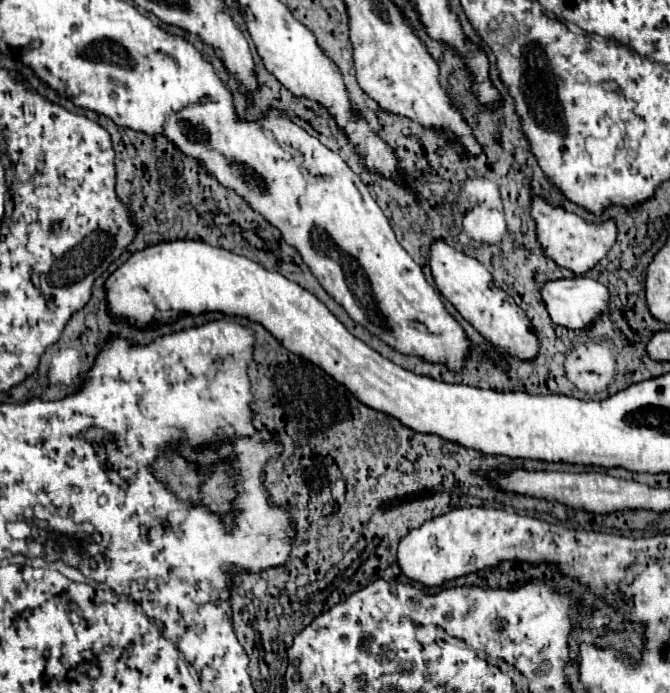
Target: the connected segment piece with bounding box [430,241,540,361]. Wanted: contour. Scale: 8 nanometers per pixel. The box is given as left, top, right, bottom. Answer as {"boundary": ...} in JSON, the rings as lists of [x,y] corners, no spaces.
{"boundary":[[[436,241],[436,243],[432,243],[430,267],[432,267],[432,275],[434,275],[434,281],[436,281],[436,287],[440,289],[440,293],[460,311],[460,315],[484,339],[488,339],[496,349],[502,349],[516,359],[530,361],[530,359],[538,357],[540,339],[538,339],[538,333],[534,331],[534,327],[530,327],[530,319],[506,291],[502,291],[500,287],[494,285],[492,275],[480,261],[452,249],[444,241]]]}

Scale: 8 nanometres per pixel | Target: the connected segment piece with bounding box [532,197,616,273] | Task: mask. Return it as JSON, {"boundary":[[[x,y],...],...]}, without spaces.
{"boundary":[[[540,197],[534,199],[532,217],[536,219],[536,231],[538,231],[540,245],[544,247],[544,253],[550,259],[554,259],[560,267],[566,267],[574,273],[584,273],[584,271],[592,269],[608,253],[608,249],[612,247],[612,243],[616,239],[614,221],[606,221],[600,225],[586,223],[580,217],[576,217],[564,209],[554,209]]]}

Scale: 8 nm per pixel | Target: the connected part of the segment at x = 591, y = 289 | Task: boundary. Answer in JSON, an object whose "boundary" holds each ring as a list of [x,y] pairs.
{"boundary":[[[572,277],[572,279],[558,279],[548,281],[542,289],[542,299],[548,307],[548,313],[556,325],[568,329],[590,329],[594,321],[608,311],[608,297],[610,291],[600,281],[588,277]]]}

